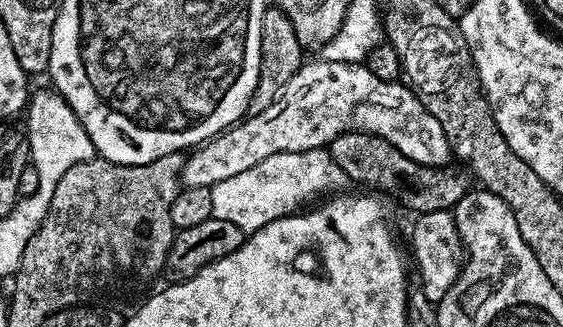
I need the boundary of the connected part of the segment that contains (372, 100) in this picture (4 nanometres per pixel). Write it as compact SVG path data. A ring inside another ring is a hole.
M323 59L307 60L288 79L284 91L264 111L250 113L236 125L231 125L216 137L202 142L183 160L181 184L185 187L204 187L210 189L224 179L232 179L232 175L240 175L240 171L248 171L248 167L256 167L256 163L264 163L268 155L277 153L295 153L329 146L332 139L341 133L371 133L380 135L380 139L388 139L392 147L399 149L412 163L420 163L424 167L437 170L451 164L450 144L444 135L444 127L440 127L440 119L432 115L416 99L416 95L405 84L398 81L376 79L365 64L352 62L330 62Z

